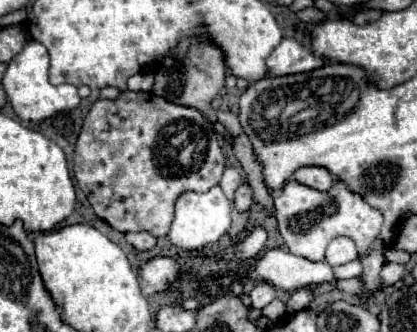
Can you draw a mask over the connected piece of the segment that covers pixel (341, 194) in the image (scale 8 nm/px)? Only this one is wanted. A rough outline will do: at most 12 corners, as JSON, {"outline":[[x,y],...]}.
{"outline":[[288,181],[274,197],[294,255],[324,261],[334,237],[368,253],[382,215],[336,181]]}

